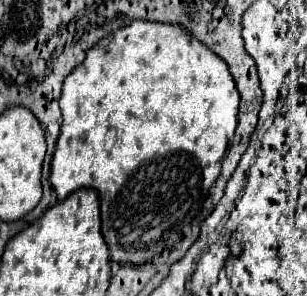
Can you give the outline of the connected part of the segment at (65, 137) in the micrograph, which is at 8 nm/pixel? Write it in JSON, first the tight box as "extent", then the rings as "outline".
{"extent":[51,20,239,264],"outline":[[[133,20],[129,26],[115,30],[113,34],[105,36],[97,46],[93,46],[87,52],[87,58],[83,64],[79,64],[69,78],[63,82],[63,94],[61,94],[61,112],[63,112],[63,124],[57,138],[57,148],[51,160],[51,186],[57,192],[59,200],[65,200],[71,192],[77,188],[93,188],[99,194],[101,202],[101,234],[109,246],[109,254],[113,262],[131,262],[131,264],[143,264],[153,260],[157,254],[167,250],[173,242],[181,240],[187,228],[191,226],[193,218],[201,210],[205,198],[209,196],[209,188],[215,184],[221,160],[225,156],[227,144],[233,140],[235,128],[237,128],[237,106],[239,106],[239,92],[235,88],[235,80],[225,64],[223,58],[217,58],[213,50],[209,50],[205,44],[197,42],[193,34],[185,32],[185,28],[175,24],[159,24],[149,20]]]}

